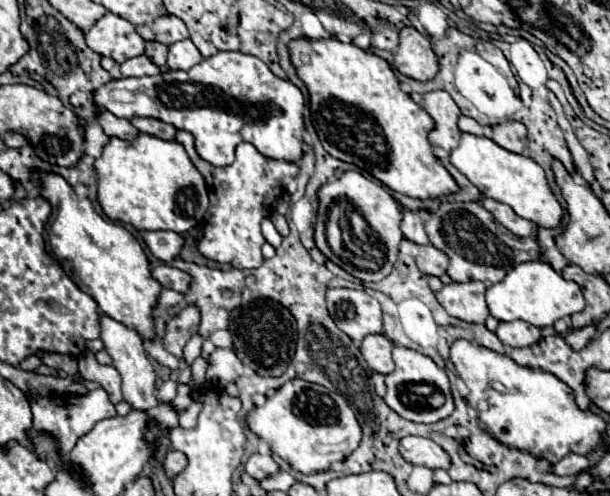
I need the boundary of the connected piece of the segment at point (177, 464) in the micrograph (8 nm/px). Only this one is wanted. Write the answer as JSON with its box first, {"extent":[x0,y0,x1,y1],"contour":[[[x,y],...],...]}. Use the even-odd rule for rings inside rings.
{"extent":[162,448,188,480],"contour":[[[170,448],[162,458],[162,468],[164,468],[168,480],[174,480],[186,468],[186,464],[188,464],[186,456],[180,450],[174,450],[174,448]]]}

